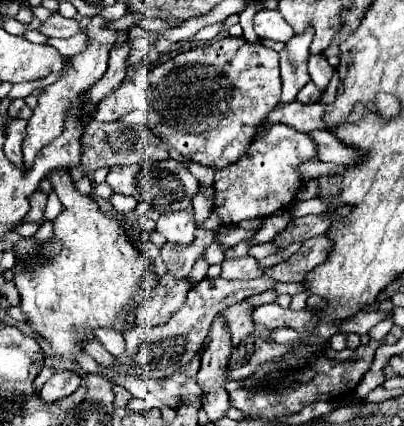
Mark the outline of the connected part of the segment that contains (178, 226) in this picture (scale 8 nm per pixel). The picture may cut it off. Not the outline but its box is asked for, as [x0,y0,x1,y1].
[156,206,196,244]

